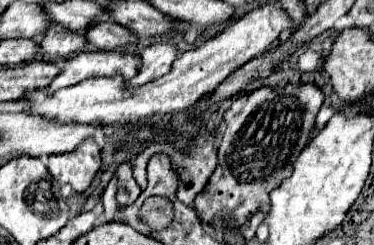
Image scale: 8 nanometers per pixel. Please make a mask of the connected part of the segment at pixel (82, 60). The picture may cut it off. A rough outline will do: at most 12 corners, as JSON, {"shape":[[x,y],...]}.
{"shape":[[82,52],[66,62],[48,92],[94,76],[134,78],[140,56]]}

